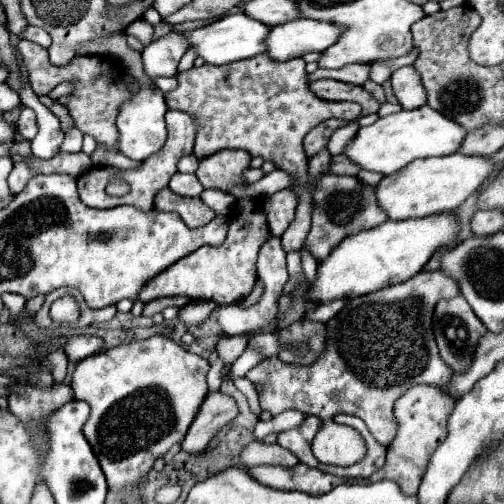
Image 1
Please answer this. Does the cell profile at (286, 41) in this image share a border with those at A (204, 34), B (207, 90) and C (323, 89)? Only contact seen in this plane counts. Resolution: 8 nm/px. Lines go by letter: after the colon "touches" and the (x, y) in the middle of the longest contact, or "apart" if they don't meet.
A: touches (263, 40)
B: touches (280, 60)
C: apart

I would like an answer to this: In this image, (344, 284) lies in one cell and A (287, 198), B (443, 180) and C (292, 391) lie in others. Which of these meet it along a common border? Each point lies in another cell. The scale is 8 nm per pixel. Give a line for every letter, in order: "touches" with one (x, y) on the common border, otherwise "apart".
A: apart
B: touches (419, 217)
C: touches (385, 287)

